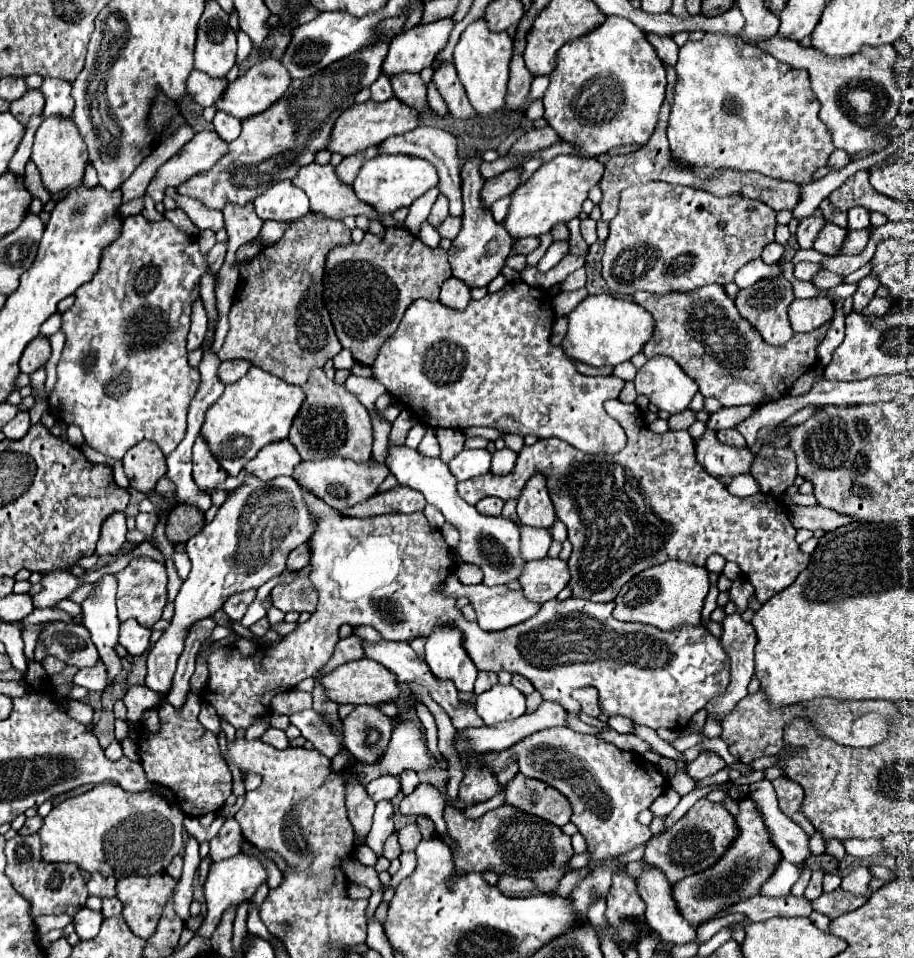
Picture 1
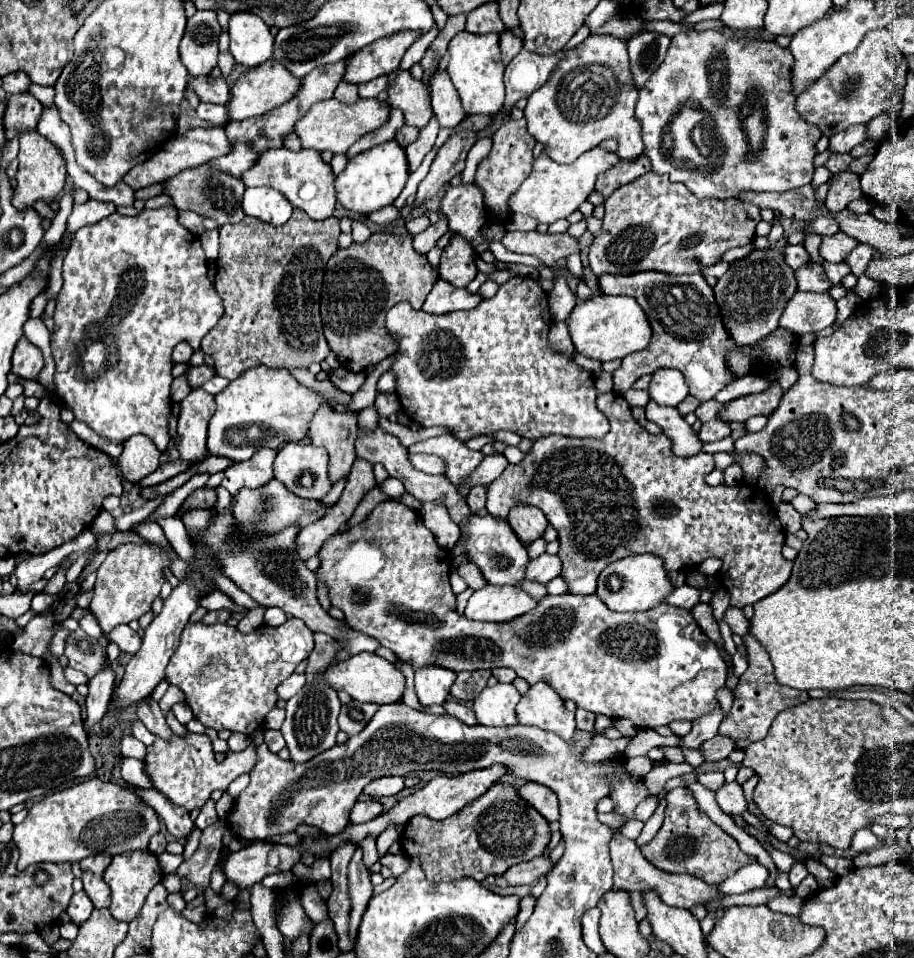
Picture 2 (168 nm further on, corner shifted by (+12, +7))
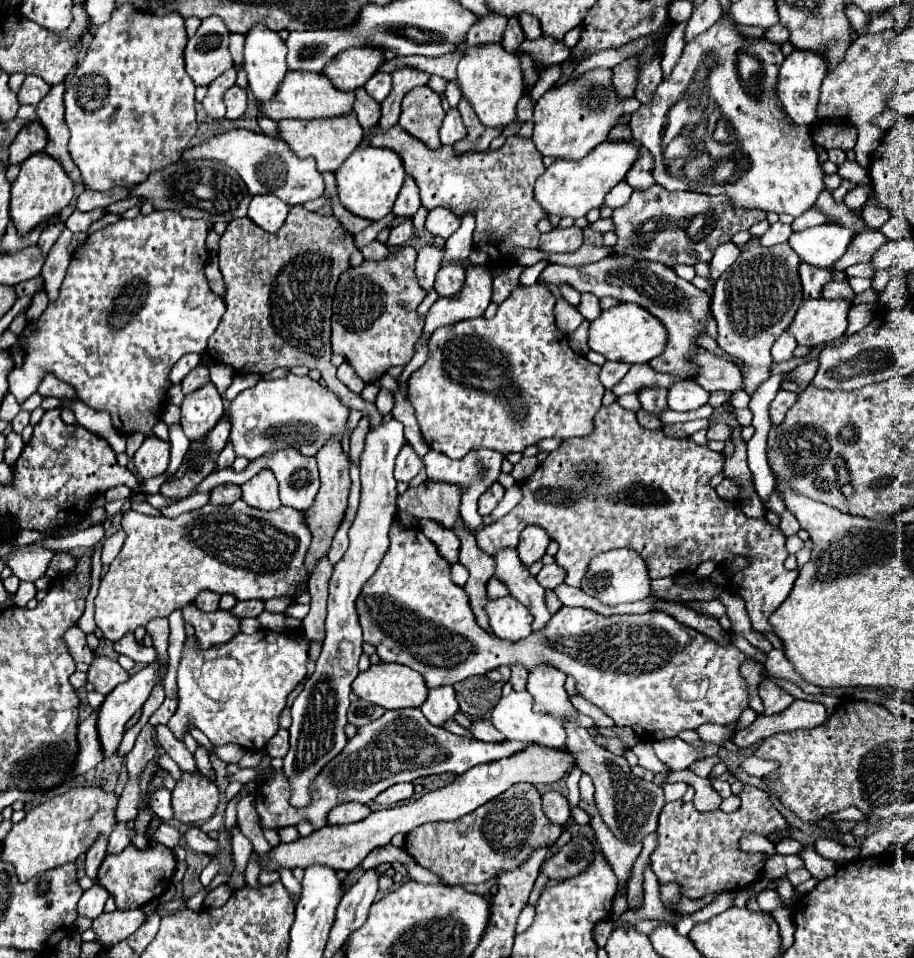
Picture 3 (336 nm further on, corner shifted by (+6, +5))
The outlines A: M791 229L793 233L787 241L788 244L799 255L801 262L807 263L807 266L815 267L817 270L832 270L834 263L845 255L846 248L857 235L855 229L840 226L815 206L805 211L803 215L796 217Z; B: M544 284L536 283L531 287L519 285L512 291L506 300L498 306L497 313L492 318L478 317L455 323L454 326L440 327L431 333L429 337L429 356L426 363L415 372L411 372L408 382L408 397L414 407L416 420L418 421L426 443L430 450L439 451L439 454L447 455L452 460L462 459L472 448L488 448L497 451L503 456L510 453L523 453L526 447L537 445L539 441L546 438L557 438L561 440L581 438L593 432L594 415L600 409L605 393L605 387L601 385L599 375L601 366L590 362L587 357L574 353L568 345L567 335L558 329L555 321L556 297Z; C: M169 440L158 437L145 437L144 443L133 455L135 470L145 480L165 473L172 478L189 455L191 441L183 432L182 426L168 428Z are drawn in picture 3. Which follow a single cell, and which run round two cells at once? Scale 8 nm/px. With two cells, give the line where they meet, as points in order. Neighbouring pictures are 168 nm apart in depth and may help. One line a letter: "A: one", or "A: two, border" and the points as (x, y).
A: two, border (835, 223), (817, 224), (804, 230), (793, 232)
B: one
C: two, border (168, 440), (170, 445), (169, 461), (165, 472)

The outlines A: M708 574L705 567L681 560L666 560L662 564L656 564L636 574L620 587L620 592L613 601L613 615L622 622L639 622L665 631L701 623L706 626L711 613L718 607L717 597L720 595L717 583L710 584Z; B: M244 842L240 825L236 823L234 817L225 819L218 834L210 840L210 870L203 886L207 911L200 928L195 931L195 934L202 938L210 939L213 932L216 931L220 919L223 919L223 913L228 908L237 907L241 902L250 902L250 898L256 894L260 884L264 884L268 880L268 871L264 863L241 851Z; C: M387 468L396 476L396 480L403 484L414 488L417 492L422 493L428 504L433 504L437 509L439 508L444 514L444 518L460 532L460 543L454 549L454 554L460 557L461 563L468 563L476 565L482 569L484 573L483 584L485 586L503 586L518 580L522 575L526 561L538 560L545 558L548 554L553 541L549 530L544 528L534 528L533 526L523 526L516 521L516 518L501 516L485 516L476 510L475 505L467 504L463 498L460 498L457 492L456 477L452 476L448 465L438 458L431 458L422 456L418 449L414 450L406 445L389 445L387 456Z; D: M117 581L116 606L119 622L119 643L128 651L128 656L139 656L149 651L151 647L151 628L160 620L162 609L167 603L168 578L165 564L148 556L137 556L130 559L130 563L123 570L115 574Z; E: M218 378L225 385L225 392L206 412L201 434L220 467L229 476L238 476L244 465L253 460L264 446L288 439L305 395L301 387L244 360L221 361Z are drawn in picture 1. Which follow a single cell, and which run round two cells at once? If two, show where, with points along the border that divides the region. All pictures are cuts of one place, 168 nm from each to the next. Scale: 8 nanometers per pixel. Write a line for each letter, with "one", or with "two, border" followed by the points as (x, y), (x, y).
A: two, border (711, 584), (701, 607), (701, 622)
B: two, border (240, 852), (215, 861), (210, 865)
C: two, border (519, 524), (520, 556), (525, 561)
D: two, border (121, 623), (128, 618), (132, 618), (149, 629)
E: two, border (251, 366), (238, 379), (225, 385)

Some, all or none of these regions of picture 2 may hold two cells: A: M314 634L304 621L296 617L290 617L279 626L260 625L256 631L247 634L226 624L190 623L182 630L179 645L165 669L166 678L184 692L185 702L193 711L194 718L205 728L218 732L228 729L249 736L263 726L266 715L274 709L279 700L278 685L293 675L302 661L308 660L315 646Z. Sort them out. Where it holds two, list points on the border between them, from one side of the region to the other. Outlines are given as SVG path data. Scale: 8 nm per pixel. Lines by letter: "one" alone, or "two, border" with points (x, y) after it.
A: one

